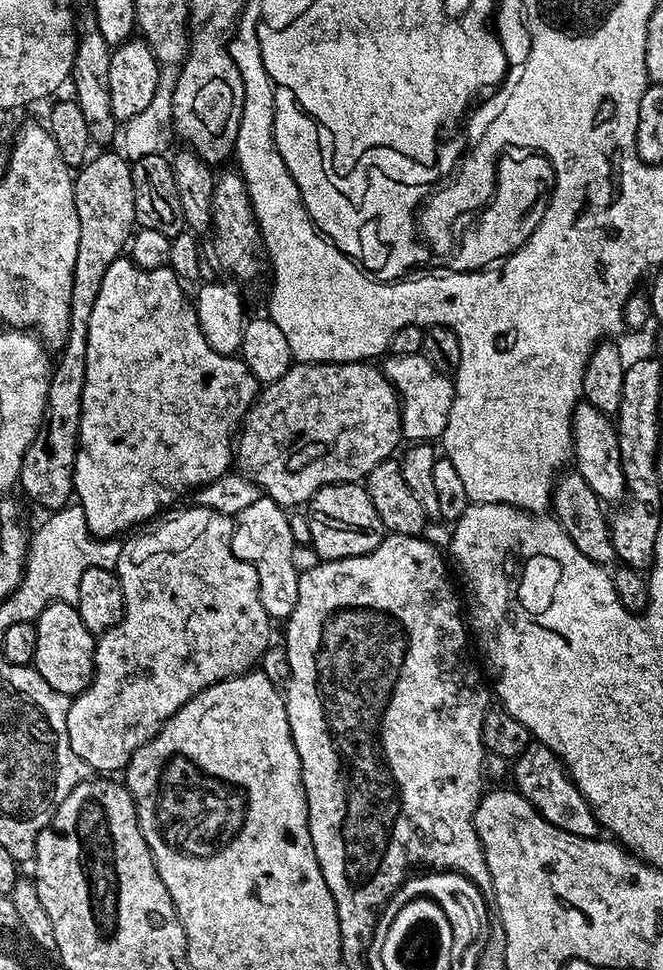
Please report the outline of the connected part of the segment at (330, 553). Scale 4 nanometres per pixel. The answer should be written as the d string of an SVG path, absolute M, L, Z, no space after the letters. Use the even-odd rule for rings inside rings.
M363 483L327 484L319 488L306 505L310 526L310 548L317 552L321 561L341 560L365 556L373 552L385 538L382 518L370 502L370 494Z

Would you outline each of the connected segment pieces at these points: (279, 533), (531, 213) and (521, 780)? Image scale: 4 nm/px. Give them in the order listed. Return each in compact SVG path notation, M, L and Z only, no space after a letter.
M263 494L251 506L246 506L234 517L236 524L230 536L231 547L238 558L250 562L258 570L258 586L262 606L273 621L284 622L291 616L294 606L298 606L298 582L301 569L296 568L298 545L290 530L289 513L278 502Z
M536 154L533 157L533 165L528 164L524 168L524 196L516 196L497 212L485 211L479 217L481 220L477 222L476 228L470 229L465 234L464 241L461 244L459 241L458 247L453 251L450 257L451 271L478 272L487 269L528 243L530 234L536 229L545 208L548 207L548 198L552 195L552 186L556 179L556 171L545 156Z
M529 743L527 750L516 757L512 768L512 780L517 792L521 792L531 804L558 830L566 830L575 836L595 837L598 832L596 815L582 798L576 784L568 776L560 759L544 744Z

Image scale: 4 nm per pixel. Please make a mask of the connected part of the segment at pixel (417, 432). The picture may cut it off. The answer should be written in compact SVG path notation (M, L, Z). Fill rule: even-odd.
M389 355L383 361L384 376L396 388L400 398L400 430L408 442L436 442L446 430L450 418L450 406L456 397L453 381L445 373L439 372L427 358L418 356Z

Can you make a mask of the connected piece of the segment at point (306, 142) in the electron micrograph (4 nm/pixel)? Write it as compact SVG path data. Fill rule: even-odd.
M278 86L274 94L274 142L278 146L278 154L282 154L282 162L286 162L290 178L294 178L301 202L306 206L311 219L316 216L314 222L322 232L328 228L326 214L328 184L320 168L316 144L312 144L312 140L320 140L320 136L312 136L312 128L316 128L316 124L312 124L312 117L308 116L299 103L292 100L292 94L286 87Z

